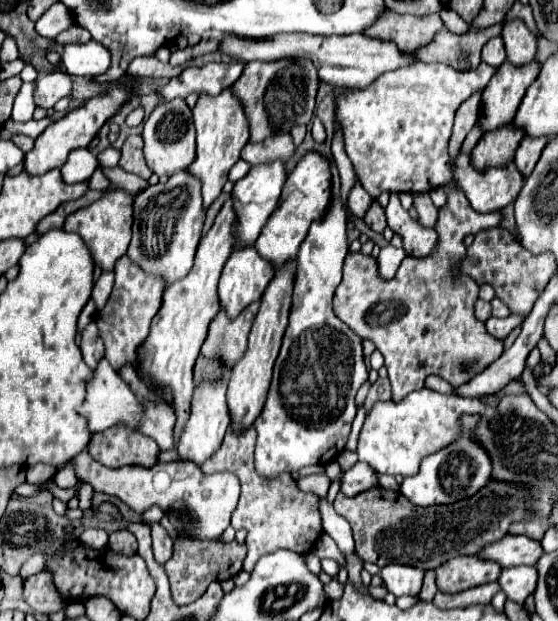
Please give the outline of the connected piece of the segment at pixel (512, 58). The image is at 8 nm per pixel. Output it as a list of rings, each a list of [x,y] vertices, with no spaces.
[[[506,20],[502,24],[502,40],[506,46],[508,62],[514,66],[522,66],[534,60],[536,54],[536,36],[526,28],[522,20]]]

